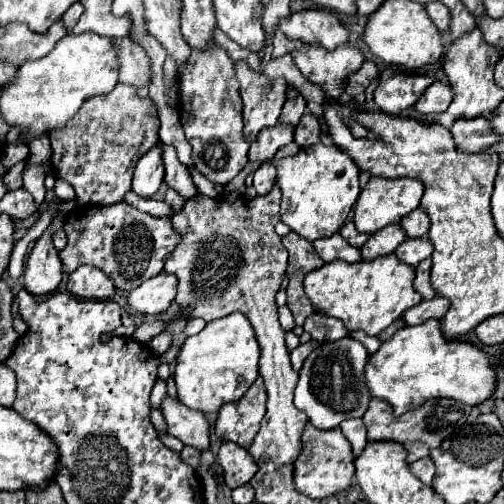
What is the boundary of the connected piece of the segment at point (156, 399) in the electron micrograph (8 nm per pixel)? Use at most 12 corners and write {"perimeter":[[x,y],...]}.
{"perimeter":[[155,379],[151,389],[151,405],[159,409],[163,393],[167,393],[165,381]]}

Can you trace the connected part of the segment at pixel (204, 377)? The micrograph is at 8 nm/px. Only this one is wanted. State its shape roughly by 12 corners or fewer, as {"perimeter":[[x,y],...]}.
{"perimeter":[[233,313],[187,337],[177,397],[235,403],[257,379],[259,345]]}

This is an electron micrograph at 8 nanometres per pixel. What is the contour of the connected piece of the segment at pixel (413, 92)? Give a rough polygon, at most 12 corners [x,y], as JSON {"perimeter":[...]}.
{"perimeter":[[385,69],[375,89],[375,105],[399,115],[435,79]]}

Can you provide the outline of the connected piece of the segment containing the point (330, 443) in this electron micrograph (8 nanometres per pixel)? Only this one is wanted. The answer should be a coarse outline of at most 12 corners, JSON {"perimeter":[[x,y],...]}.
{"perimeter":[[307,423],[293,485],[311,499],[351,487],[351,443]]}

